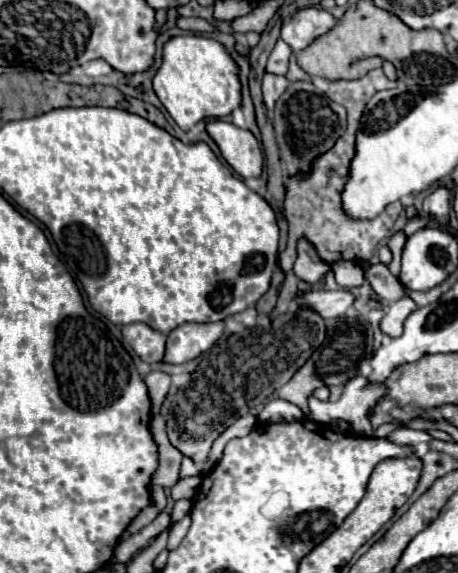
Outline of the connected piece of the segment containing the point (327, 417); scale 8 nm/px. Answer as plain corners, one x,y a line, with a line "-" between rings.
356,376
344,386
344,394
338,402
322,402
310,396
310,420
324,424
332,420
346,420
352,424
356,434
364,434
366,412
380,402
387,392
383,384
370,384
364,376

